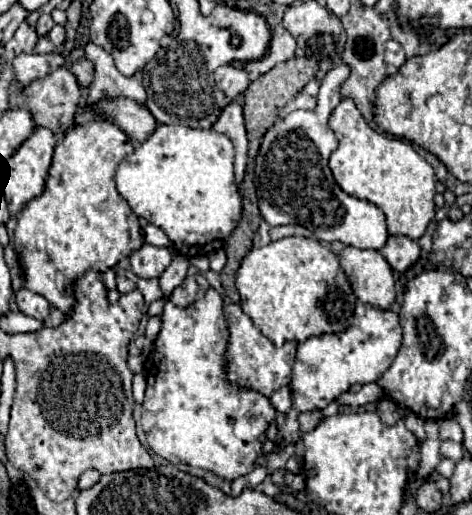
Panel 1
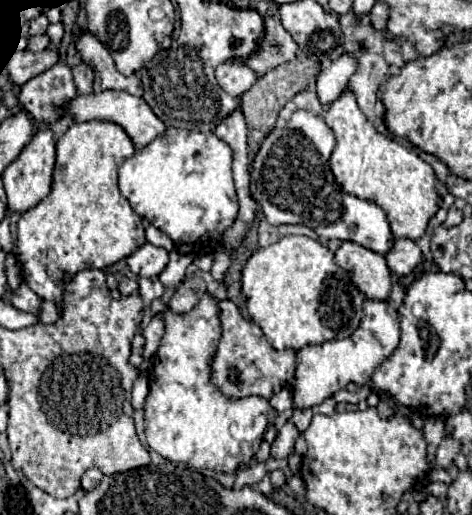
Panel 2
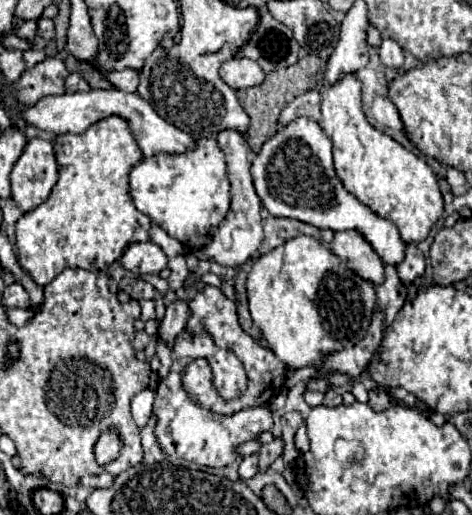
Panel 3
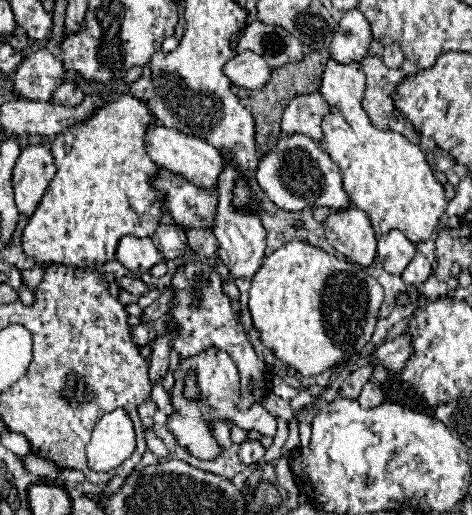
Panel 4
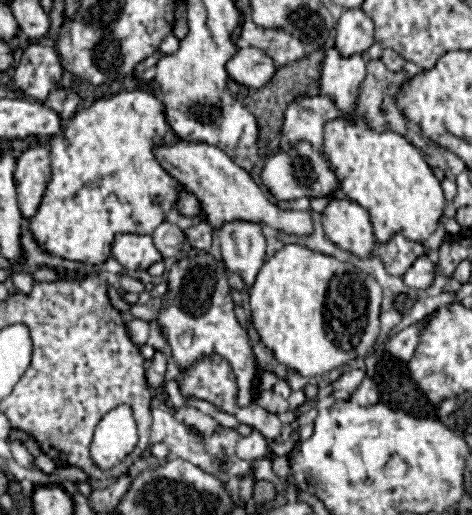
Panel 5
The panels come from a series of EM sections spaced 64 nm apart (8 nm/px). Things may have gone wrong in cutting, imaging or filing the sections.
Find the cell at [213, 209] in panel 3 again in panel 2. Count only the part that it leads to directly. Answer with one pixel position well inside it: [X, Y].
[182, 184]

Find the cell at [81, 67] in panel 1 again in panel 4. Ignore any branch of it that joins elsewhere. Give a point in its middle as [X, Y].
[69, 95]

